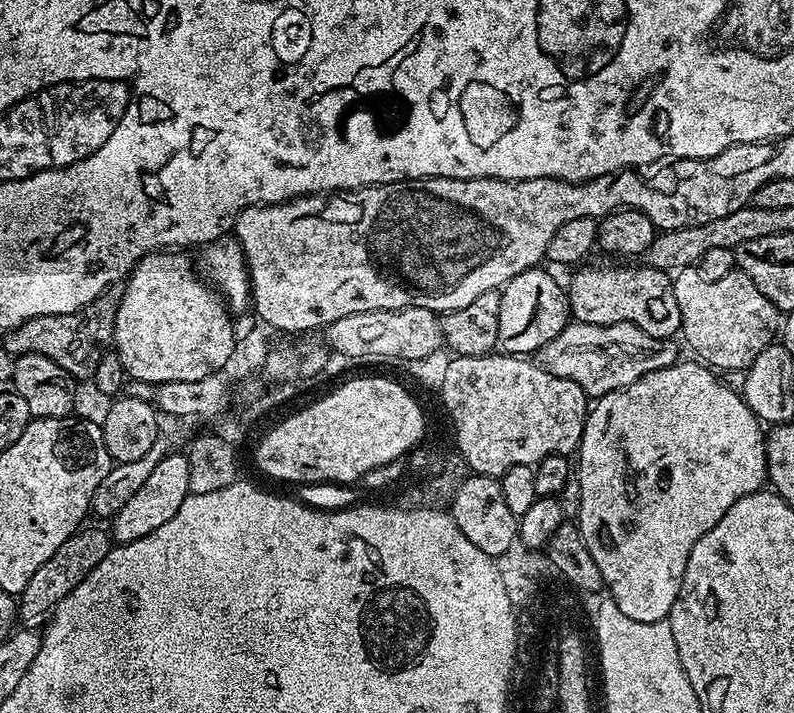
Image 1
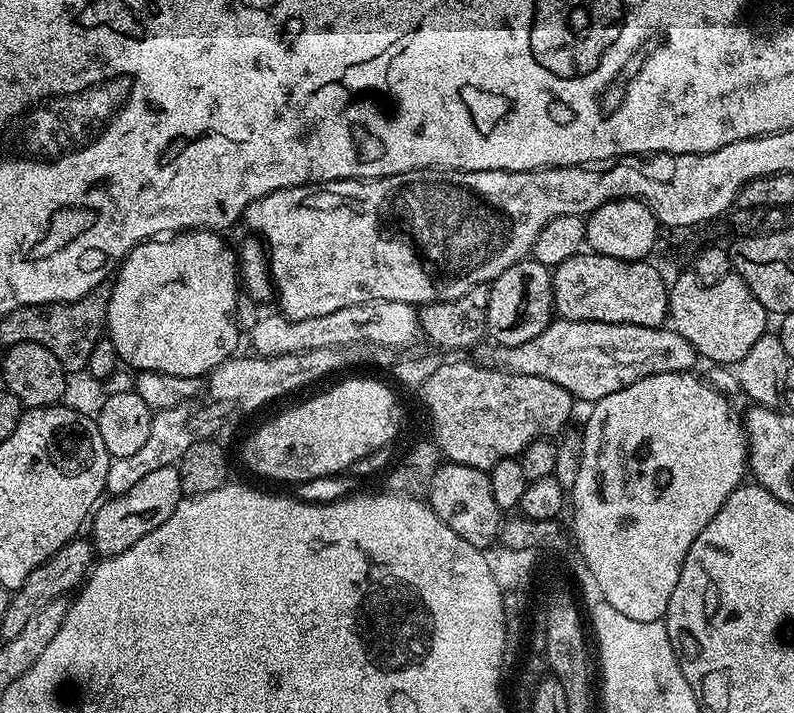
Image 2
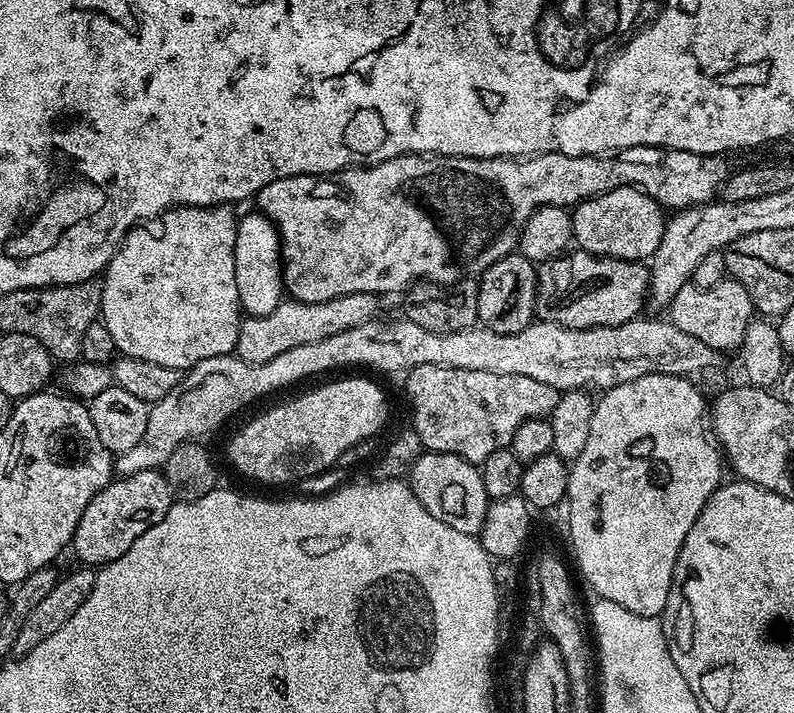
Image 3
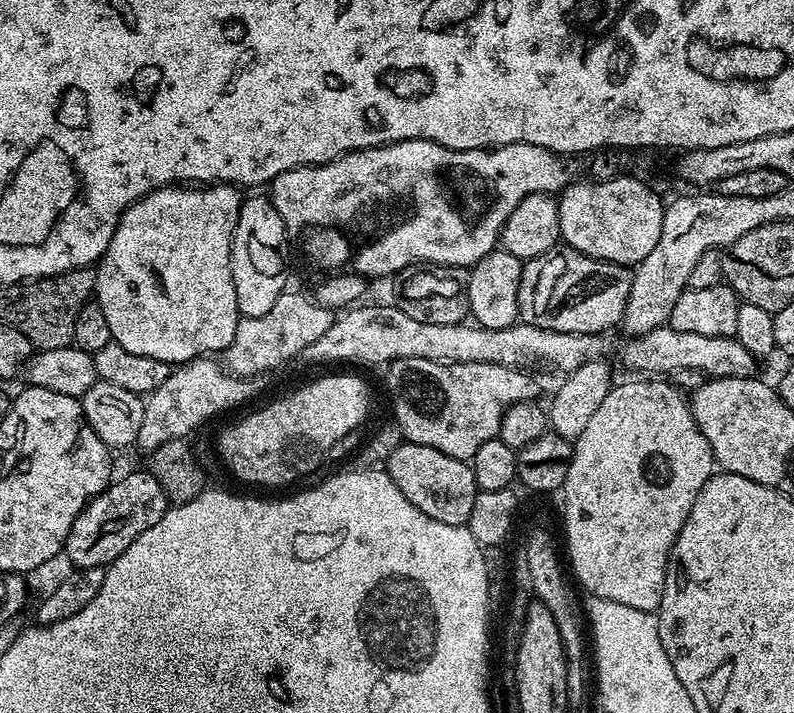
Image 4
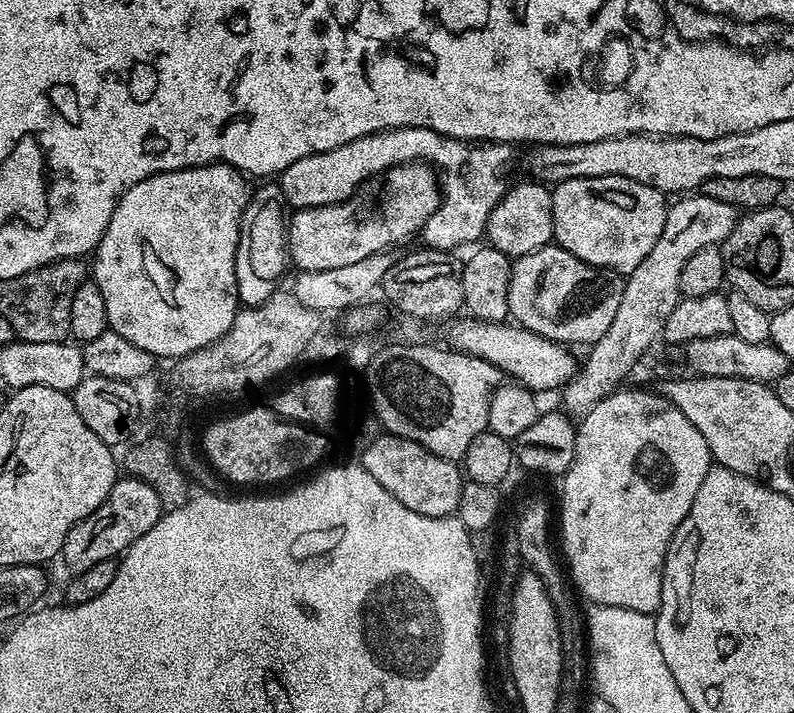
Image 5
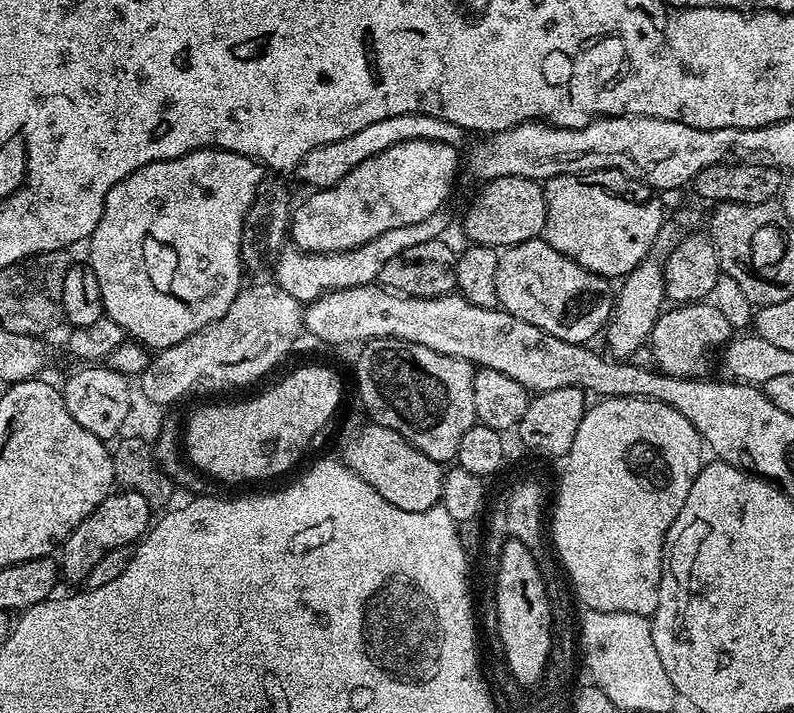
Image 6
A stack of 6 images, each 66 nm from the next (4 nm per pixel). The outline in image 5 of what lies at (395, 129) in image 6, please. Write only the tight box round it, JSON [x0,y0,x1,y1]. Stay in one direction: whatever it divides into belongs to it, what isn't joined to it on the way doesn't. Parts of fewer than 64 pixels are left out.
[278,126,512,250]

